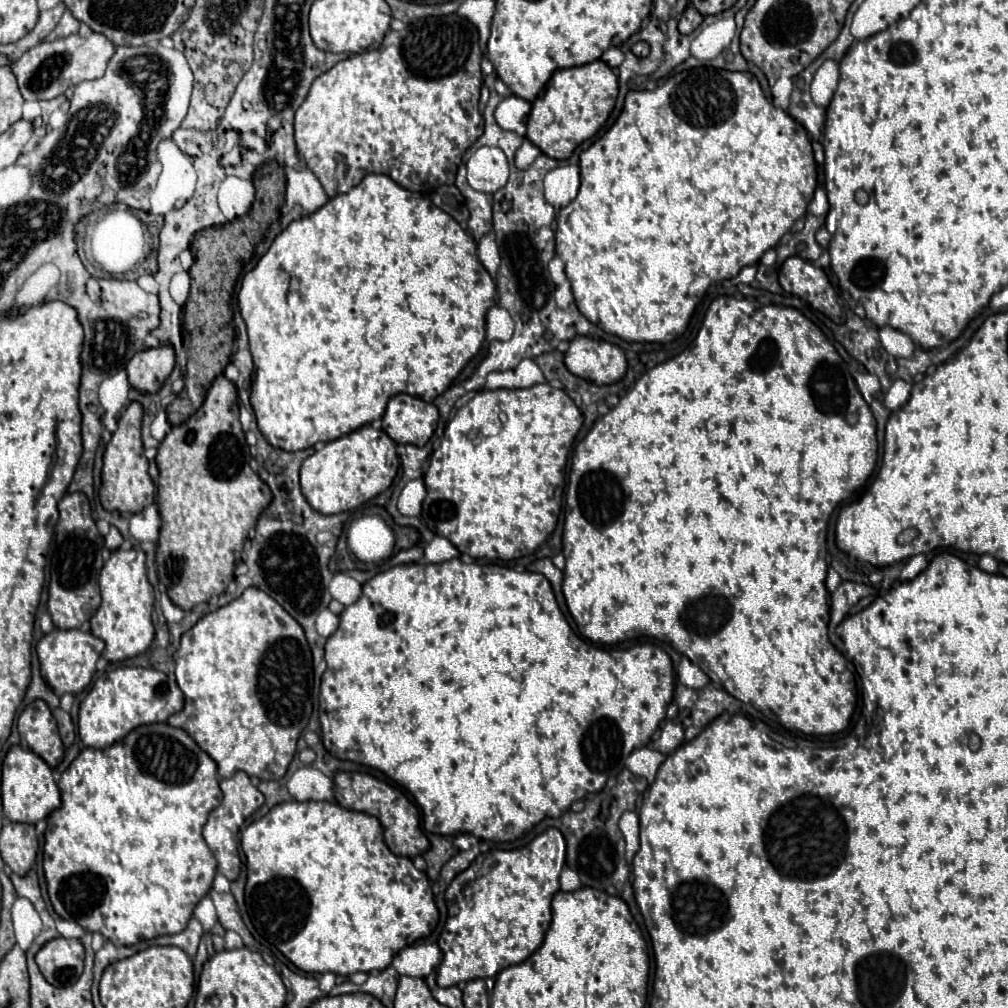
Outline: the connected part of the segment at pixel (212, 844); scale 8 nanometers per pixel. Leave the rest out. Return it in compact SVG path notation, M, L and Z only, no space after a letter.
M235 772L231 778L223 778L219 784L221 784L223 800L209 814L209 820L207 820L205 828L203 828L203 838L205 838L207 846L211 848L211 852L217 858L217 870L227 880L235 880L239 876L239 870L241 870L241 858L239 858L239 828L243 826L245 818L249 818L255 810L261 808L261 804L265 802L265 798L251 784L251 780L249 780L249 776L245 772Z

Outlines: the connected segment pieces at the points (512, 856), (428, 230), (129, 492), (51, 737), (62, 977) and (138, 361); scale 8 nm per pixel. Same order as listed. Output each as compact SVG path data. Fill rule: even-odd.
M549 828L533 842L519 850L491 850L479 854L473 864L463 870L445 892L447 922L439 936L443 960L437 968L437 984L441 988L469 982L475 978L491 978L503 968L525 962L543 942L551 922L551 898L559 892L559 874L565 866L565 838L557 828Z
M367 174L359 186L347 194L331 198L317 212L293 220L283 232L277 234L265 256L259 258L257 266L245 274L239 290L239 310L247 324L249 350L254 363L254 378L250 387L249 400L259 424L261 434L273 448L285 452L297 452L315 446L317 442L329 442L341 438L375 418L381 418L385 406L395 394L423 396L433 402L445 388L455 381L461 368L479 352L485 340L485 314L495 304L495 282L477 262L477 244L449 214L441 212L429 196L411 192L395 184L385 174Z
M131 402L127 410L121 414L117 422L119 426L105 448L99 500L101 500L101 506L109 512L133 514L155 502L155 486L147 474L147 458L143 454L141 418L143 418L143 406L139 402Z
M35 700L21 712L17 730L21 740L49 766L59 764L59 760L63 758L63 744L57 732L55 718L45 700Z
M53 938L41 946L35 962L51 986L73 986L83 972L83 946L77 938Z
M171 344L141 350L127 364L129 382L141 392L157 392L163 380L171 374L173 366L175 366L175 352Z

